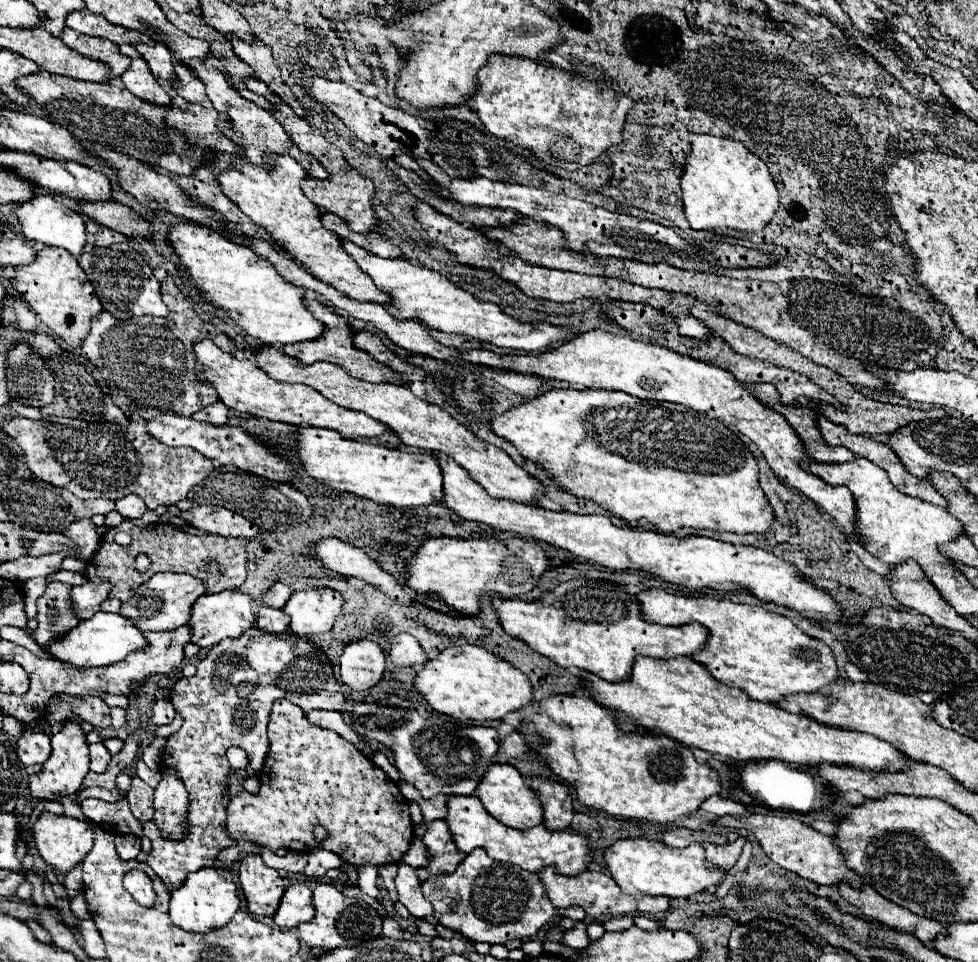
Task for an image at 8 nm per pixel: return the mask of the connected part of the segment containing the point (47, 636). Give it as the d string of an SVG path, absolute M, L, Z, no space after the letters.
M57 581L57 605L41 605L41 611L37 615L37 629L31 631L31 637L37 641L37 645L47 645L51 639L61 637L69 629L73 629L79 621L71 609L71 597L69 597L71 585Z

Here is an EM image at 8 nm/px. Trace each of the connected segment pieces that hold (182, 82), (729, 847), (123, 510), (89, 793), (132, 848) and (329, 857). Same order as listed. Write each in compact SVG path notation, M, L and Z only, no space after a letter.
M175 61L175 75L177 81L171 87L177 91L179 97L183 97L187 103L199 103L205 109L213 109L201 81L197 81L197 77L193 77L193 73L189 73L189 69L185 69L185 65L181 65L179 61Z
M739 837L737 841L727 843L727 845L705 845L705 863L707 863L707 867L729 871L737 863L743 845L745 845L745 837Z
M129 495L129 497L117 499L115 501L115 509L127 519L139 519L147 511L145 501L141 497L137 497L137 495Z
M99 787L85 788L83 791L77 794L76 803L80 804L83 799L94 797L104 800L106 802L115 802L121 799L120 793L117 788L112 791L102 789Z
M117 835L115 837L115 847L117 847L119 857L125 859L125 861L129 861L129 859L135 859L139 855L141 841L135 835Z
M313 849L313 851L309 851L309 863L303 873L309 879L317 879L317 877L325 875L329 869L339 869L341 865L343 865L343 861L335 853L329 853L325 849Z

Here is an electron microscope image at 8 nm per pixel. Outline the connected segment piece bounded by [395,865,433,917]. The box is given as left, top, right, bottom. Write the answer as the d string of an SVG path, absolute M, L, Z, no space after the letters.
M399 865L399 873L395 877L399 903L403 903L411 915L419 915L419 917L433 915L433 905L429 901L425 901L419 885L421 883L417 881L415 869L409 865Z

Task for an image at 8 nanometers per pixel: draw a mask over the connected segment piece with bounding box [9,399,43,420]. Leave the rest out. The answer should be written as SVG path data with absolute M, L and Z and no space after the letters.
M10 399L9 405L11 405L12 408L15 409L15 411L17 411L17 413L22 417L32 420L40 420L43 418L38 408L21 405L21 403L17 403L15 399Z

